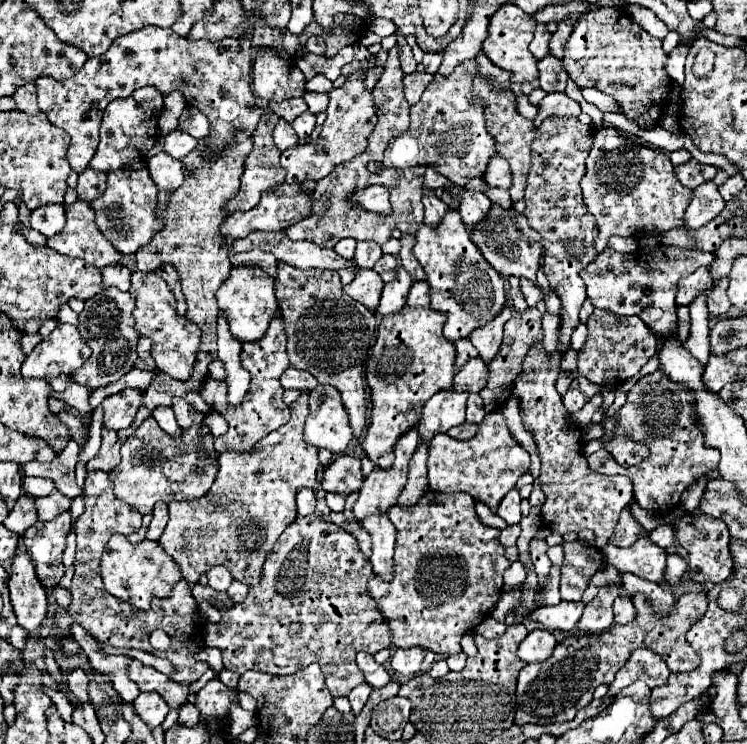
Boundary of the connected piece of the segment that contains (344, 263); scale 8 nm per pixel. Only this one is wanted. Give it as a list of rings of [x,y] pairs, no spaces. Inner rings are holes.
[[[252,232],[250,236],[242,240],[234,240],[232,248],[234,252],[248,252],[254,248],[260,248],[266,252],[272,252],[278,260],[296,266],[296,268],[350,268],[358,272],[358,266],[352,260],[342,258],[336,254],[334,248],[320,248],[312,242],[292,242],[286,232]]]

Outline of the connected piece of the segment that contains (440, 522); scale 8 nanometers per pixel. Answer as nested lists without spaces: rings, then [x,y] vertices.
[[[430,490],[410,508],[396,504],[388,510],[388,518],[396,526],[396,574],[392,582],[382,582],[378,576],[372,576],[368,592],[388,618],[388,626],[398,648],[424,646],[442,656],[458,654],[462,652],[460,638],[488,618],[498,602],[502,572],[510,566],[510,562],[504,558],[504,548],[498,542],[500,530],[484,526],[476,516],[474,504],[474,498],[464,492],[440,494]]]

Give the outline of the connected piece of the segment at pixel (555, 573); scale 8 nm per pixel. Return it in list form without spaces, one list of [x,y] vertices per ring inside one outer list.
[[[552,566],[548,582],[544,582],[544,590],[536,590],[536,600],[544,600],[544,604],[558,604],[560,602],[558,582],[560,582],[560,566]]]

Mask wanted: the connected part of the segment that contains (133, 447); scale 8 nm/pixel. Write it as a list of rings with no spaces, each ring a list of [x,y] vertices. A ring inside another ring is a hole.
[[[150,416],[136,430],[136,434],[122,444],[122,462],[112,472],[108,472],[108,478],[114,484],[116,498],[132,504],[140,514],[148,514],[160,500],[190,502],[202,498],[206,492],[210,492],[216,474],[218,474],[216,460],[198,456],[196,452],[184,452],[174,444],[172,436],[158,428],[158,422]]]

